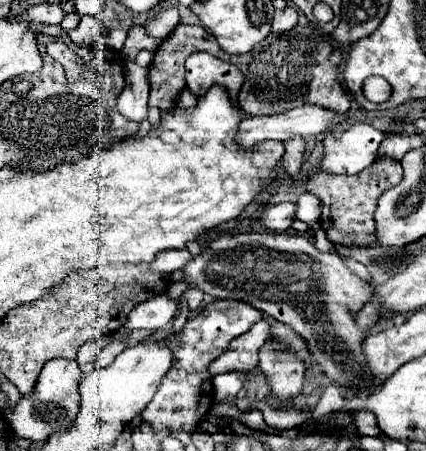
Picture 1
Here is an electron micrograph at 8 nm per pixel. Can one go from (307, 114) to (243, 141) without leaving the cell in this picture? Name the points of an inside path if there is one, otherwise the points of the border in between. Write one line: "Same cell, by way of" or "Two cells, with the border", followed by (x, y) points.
Same cell, by way of (276, 126)

